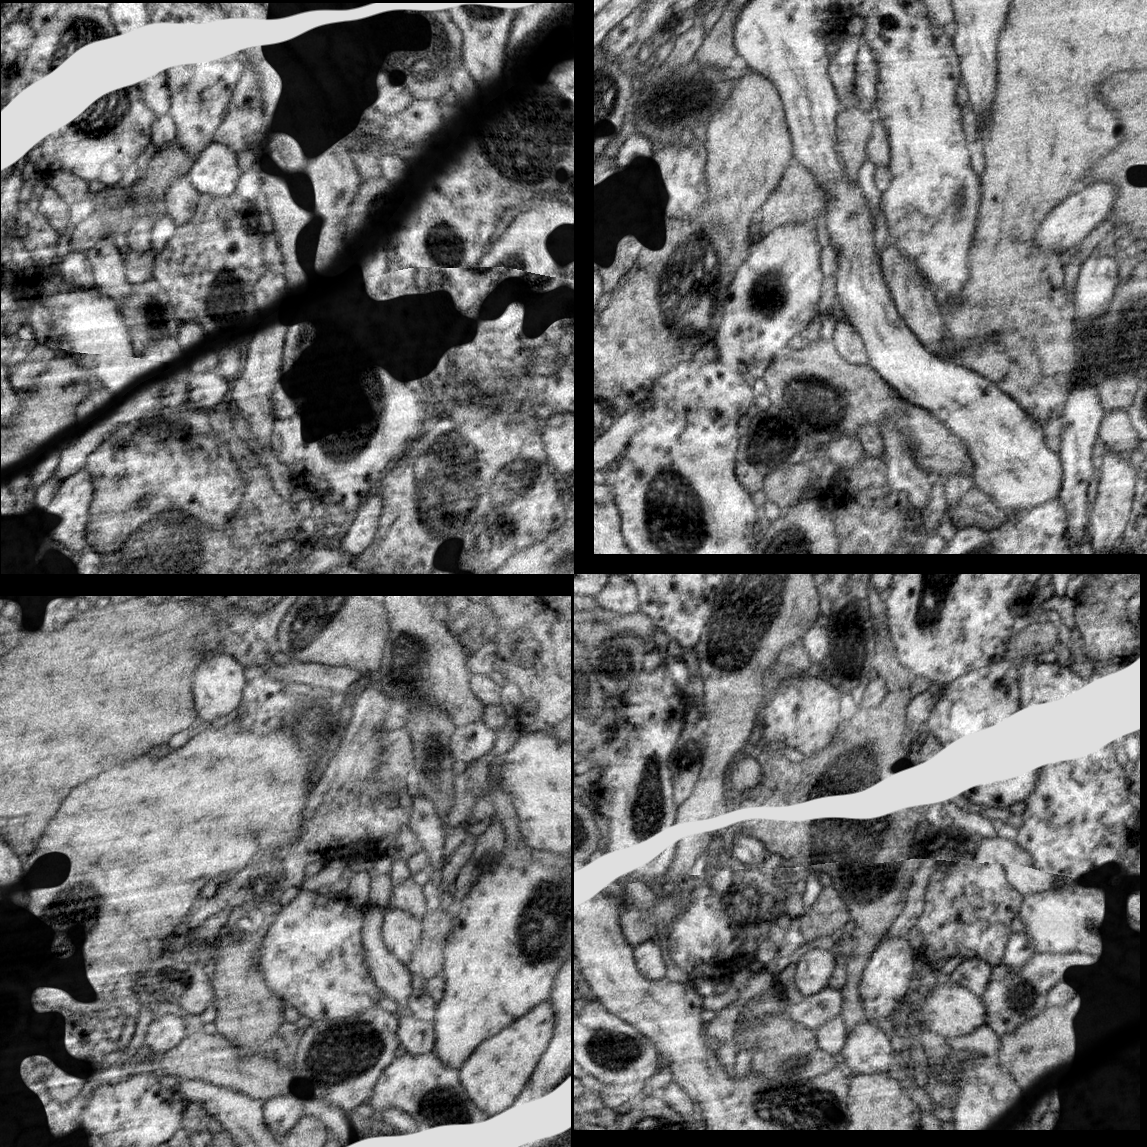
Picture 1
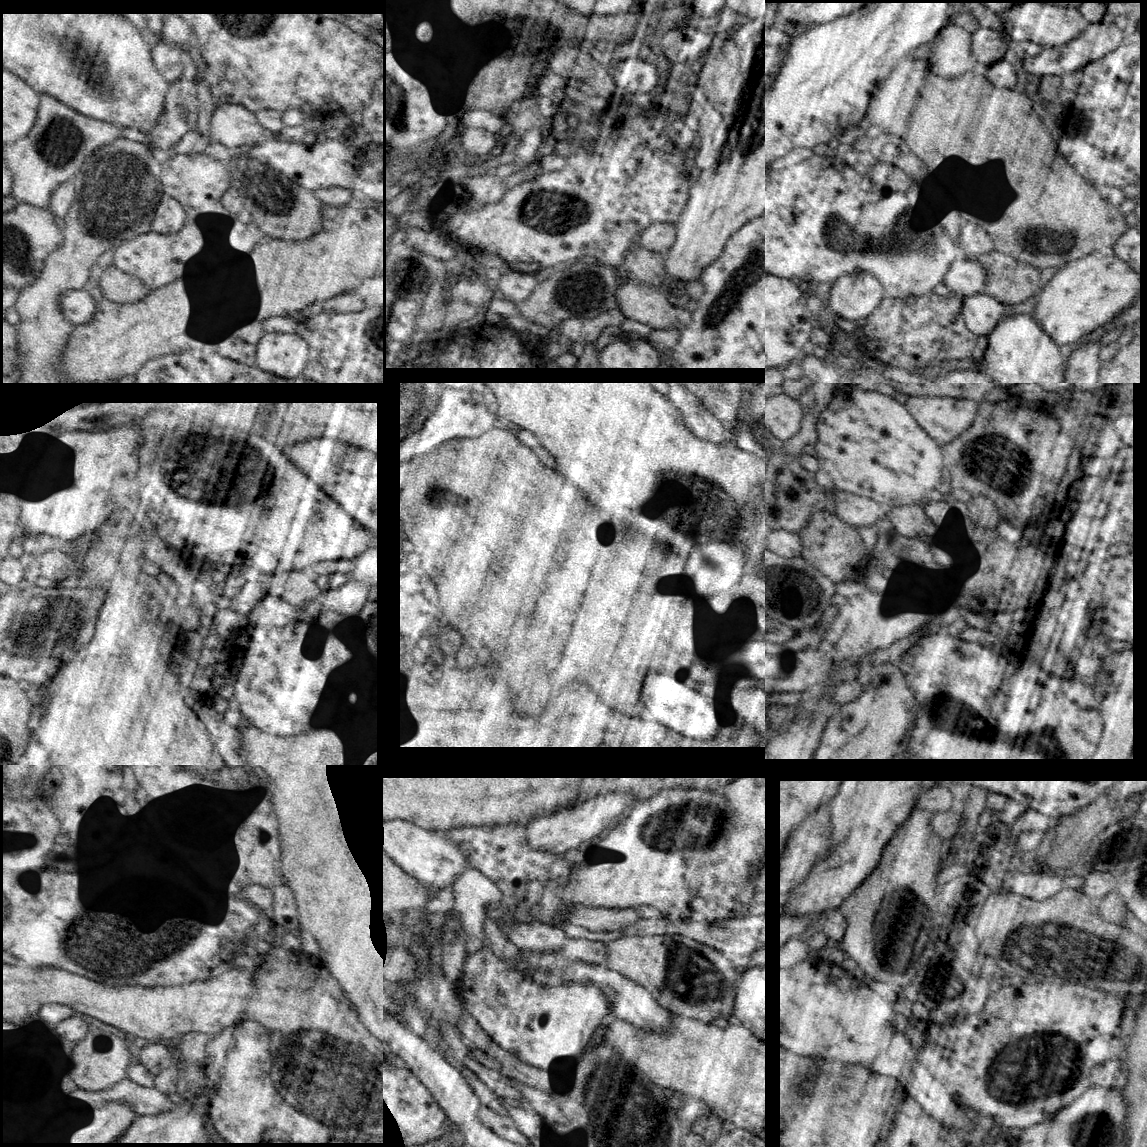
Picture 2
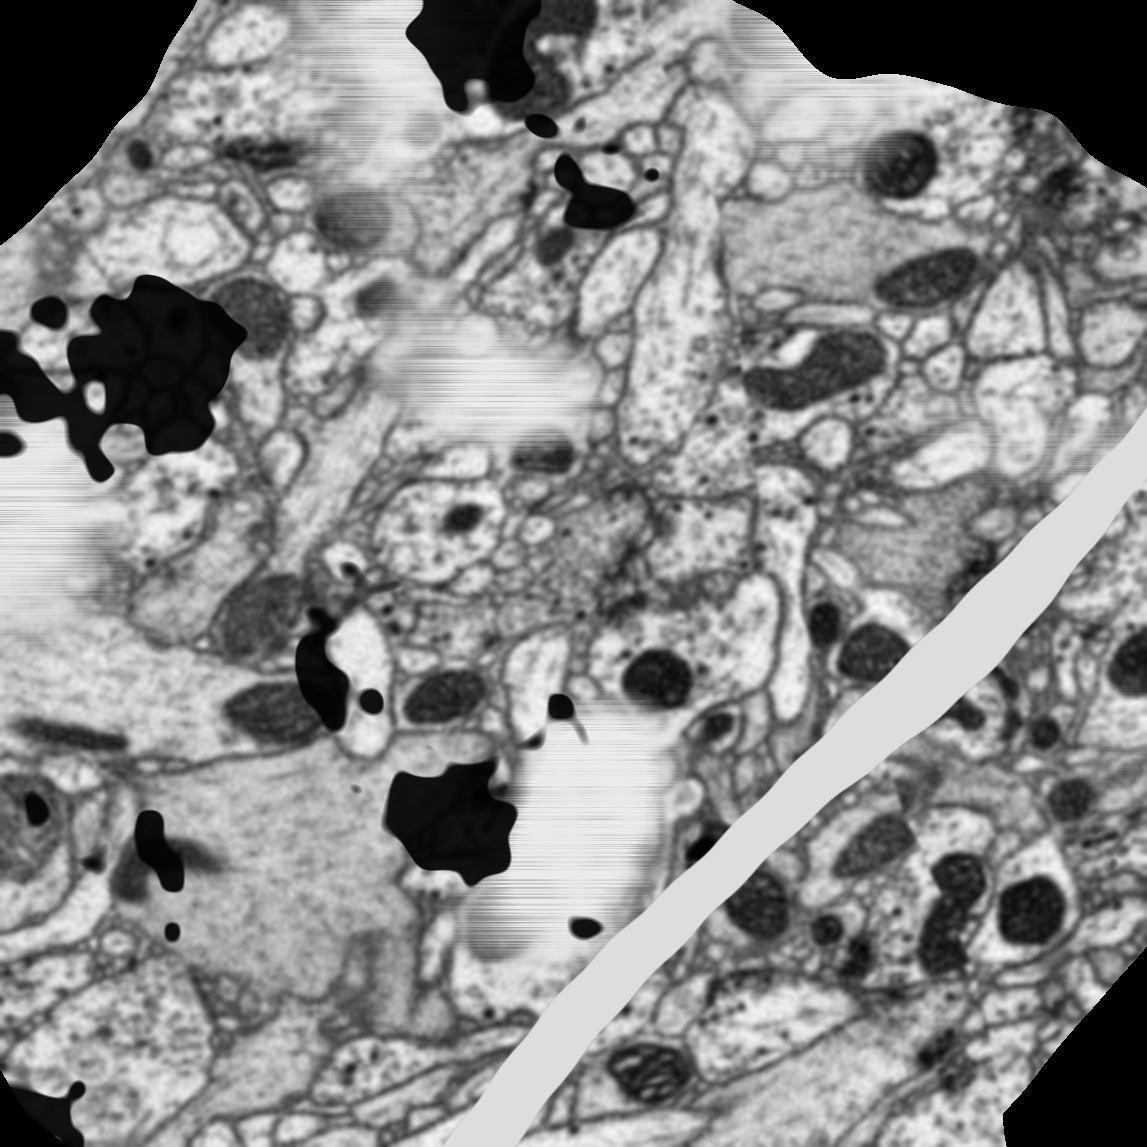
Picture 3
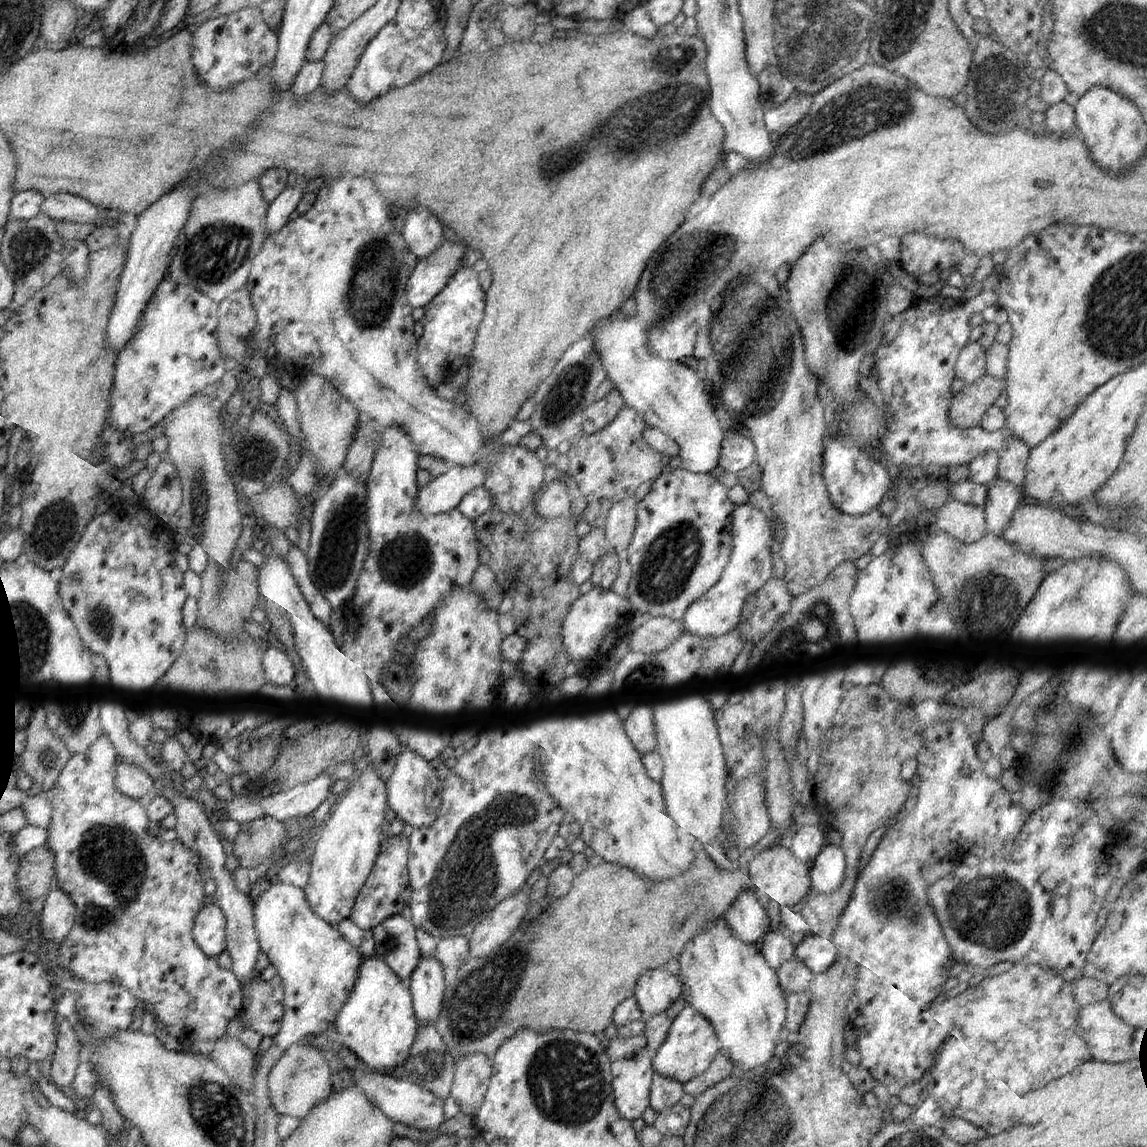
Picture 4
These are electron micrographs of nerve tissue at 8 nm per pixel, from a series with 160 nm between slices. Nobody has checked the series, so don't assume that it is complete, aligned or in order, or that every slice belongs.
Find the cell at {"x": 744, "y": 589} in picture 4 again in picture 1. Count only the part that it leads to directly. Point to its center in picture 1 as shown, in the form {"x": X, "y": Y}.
{"x": 129, "y": 14}

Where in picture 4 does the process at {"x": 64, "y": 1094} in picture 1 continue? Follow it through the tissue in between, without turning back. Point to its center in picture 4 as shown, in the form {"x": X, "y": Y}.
{"x": 622, "y": 520}

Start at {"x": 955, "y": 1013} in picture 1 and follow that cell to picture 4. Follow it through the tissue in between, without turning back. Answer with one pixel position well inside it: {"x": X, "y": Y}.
{"x": 319, "y": 971}

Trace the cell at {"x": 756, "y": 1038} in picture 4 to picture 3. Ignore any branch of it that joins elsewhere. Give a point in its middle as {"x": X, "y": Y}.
{"x": 681, "y": 331}

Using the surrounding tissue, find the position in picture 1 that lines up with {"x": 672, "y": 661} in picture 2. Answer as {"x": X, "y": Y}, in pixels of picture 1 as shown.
{"x": 1104, "y": 231}

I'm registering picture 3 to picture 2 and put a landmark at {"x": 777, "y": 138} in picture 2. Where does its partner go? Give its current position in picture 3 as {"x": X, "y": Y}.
{"x": 675, "y": 385}

